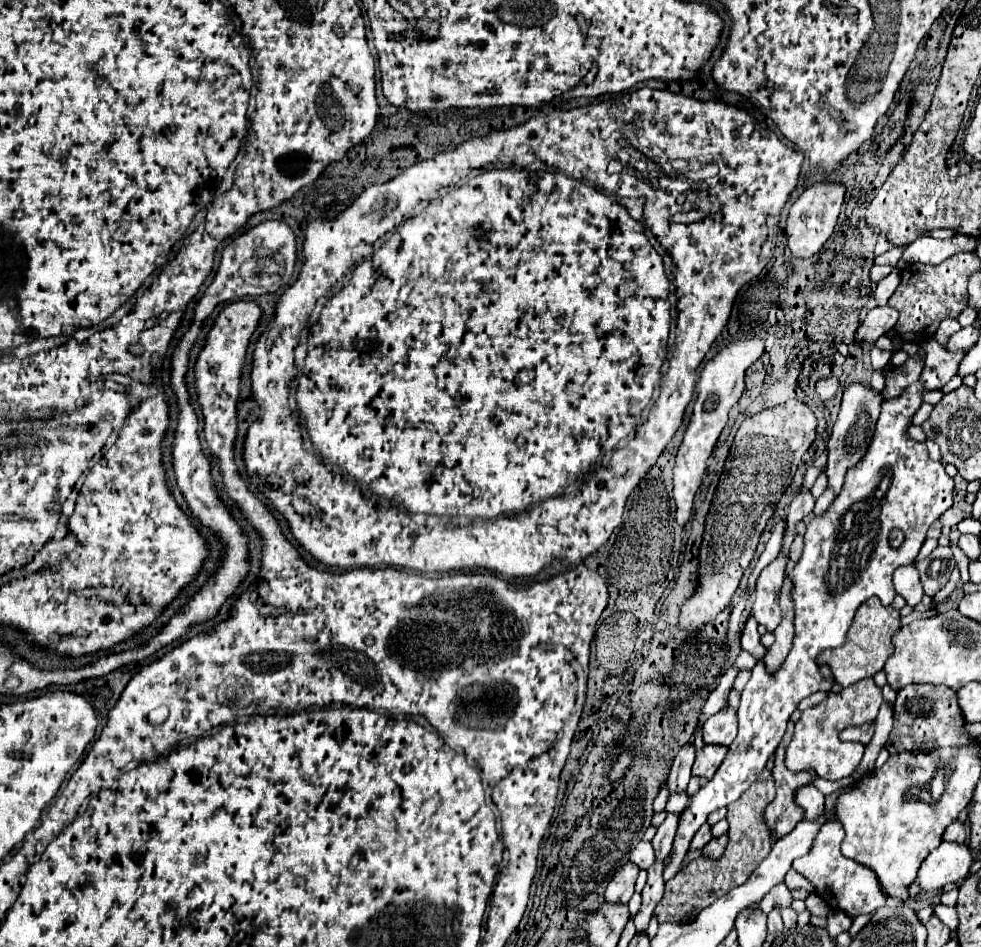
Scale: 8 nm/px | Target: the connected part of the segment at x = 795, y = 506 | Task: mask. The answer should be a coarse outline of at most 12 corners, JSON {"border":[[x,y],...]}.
{"border":[[798,493],[786,513],[782,555],[790,555],[800,523],[814,509],[810,493]]}

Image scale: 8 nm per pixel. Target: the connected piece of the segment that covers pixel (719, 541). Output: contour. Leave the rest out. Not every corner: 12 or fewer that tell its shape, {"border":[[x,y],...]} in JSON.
{"border":[[790,399],[736,431],[706,515],[696,631],[722,613],[816,437]]}

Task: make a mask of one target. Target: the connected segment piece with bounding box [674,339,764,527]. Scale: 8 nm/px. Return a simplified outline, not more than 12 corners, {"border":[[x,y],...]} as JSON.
{"border":[[760,339],[734,341],[700,373],[674,465],[686,525],[706,461],[744,391]]}

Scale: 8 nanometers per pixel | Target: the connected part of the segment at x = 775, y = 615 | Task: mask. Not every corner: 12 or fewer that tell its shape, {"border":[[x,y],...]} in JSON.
{"border":[[776,557],[758,577],[754,619],[768,631],[780,623],[778,595],[786,559]]}

